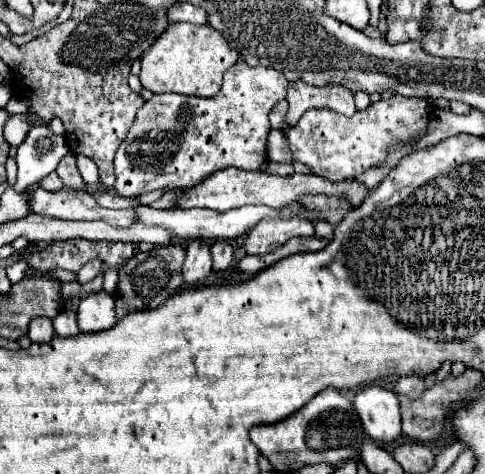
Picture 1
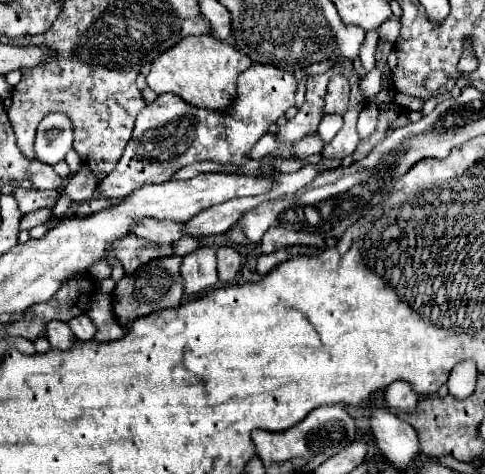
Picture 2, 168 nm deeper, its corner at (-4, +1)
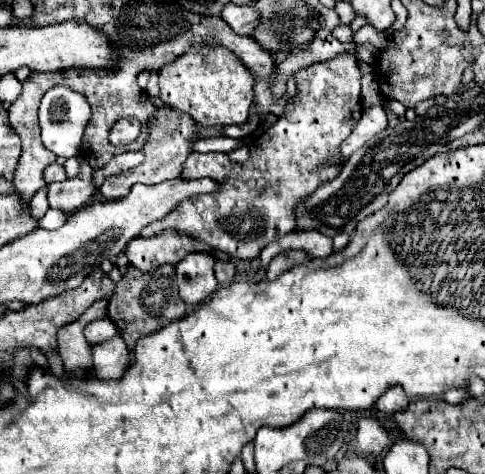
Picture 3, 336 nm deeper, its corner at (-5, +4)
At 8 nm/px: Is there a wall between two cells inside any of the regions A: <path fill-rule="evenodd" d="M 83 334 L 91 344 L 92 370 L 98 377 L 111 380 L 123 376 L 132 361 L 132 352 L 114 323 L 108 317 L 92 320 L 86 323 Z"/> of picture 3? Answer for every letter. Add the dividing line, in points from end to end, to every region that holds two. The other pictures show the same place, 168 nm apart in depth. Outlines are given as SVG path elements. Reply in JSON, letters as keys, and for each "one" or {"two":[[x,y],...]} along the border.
{"A":{"two":[[118,333],[104,340],[91,345]]}}

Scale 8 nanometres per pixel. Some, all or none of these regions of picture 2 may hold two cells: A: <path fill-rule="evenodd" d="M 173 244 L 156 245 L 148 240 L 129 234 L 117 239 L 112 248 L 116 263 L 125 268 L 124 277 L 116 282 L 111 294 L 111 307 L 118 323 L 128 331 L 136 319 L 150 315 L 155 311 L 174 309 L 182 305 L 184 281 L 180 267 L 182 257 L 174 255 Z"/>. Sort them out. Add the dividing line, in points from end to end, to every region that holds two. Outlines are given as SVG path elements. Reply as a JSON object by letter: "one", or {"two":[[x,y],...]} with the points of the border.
{"A":{"two":[[174,255],[154,258],[126,274]]}}

